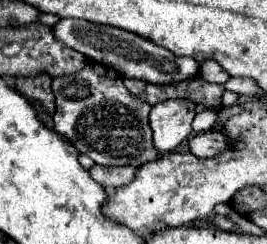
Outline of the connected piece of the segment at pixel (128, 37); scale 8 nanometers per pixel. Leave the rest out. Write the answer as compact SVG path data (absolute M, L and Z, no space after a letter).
M64 18L52 30L58 38L62 38L62 42L68 48L86 54L90 60L104 62L106 66L112 66L124 78L140 78L140 80L152 82L152 84L170 84L174 80L176 82L188 80L192 76L196 76L196 72L198 72L198 64L194 58L178 56L178 60L176 60L176 54L172 54L170 50L164 50L162 46L154 44L152 40L140 38L138 34L122 30L122 28L102 26L102 24L94 24L94 22L86 22L86 20Z

